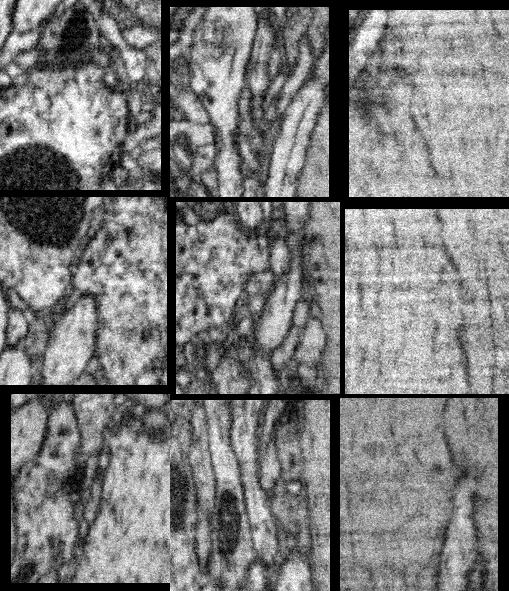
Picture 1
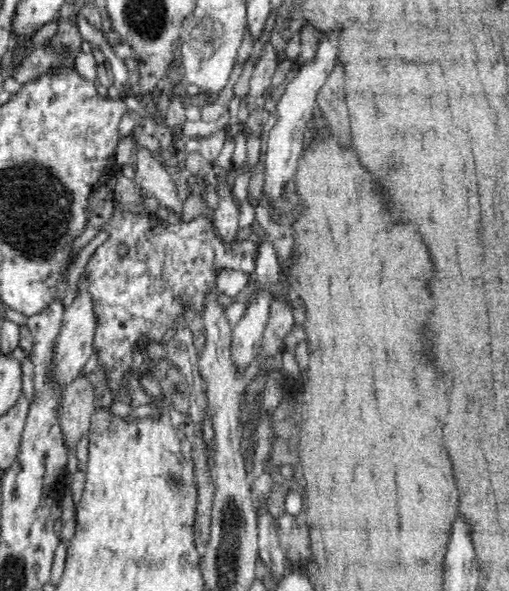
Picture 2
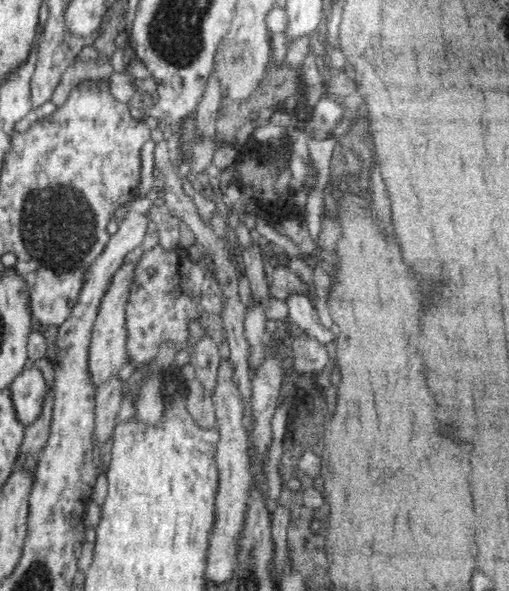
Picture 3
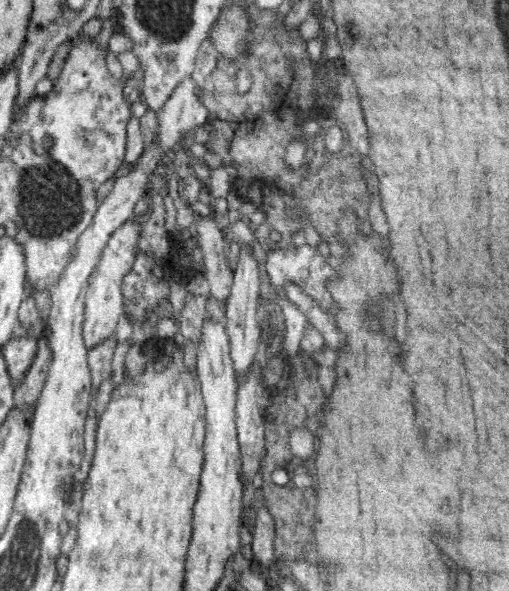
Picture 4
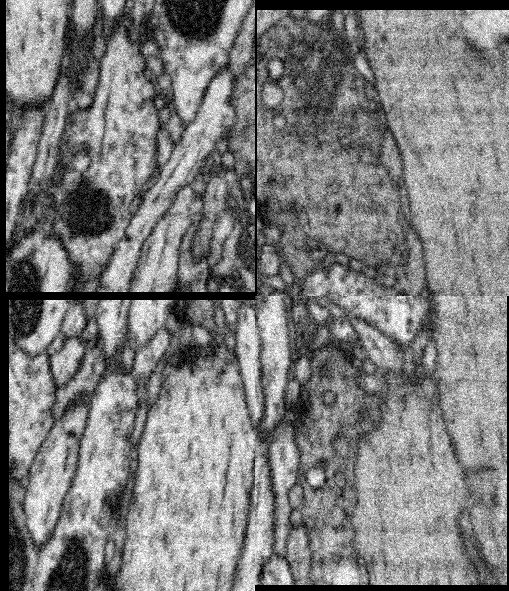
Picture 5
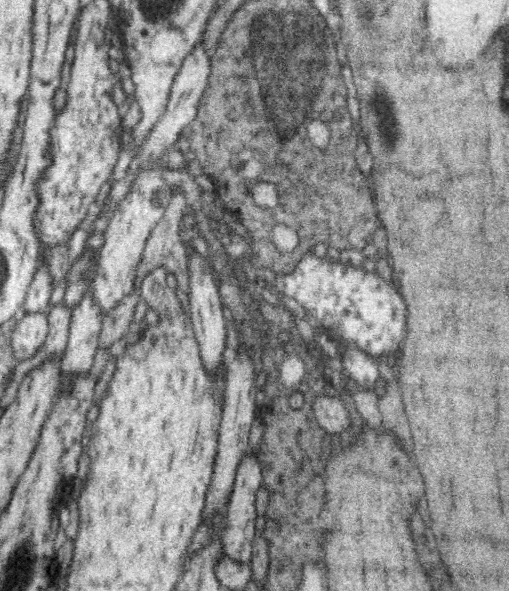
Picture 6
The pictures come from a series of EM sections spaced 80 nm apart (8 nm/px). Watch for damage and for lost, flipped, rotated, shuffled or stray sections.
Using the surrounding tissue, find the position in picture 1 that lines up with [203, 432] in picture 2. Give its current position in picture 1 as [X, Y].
[204, 436]

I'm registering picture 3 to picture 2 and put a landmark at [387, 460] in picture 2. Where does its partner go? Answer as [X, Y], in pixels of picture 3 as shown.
[410, 485]

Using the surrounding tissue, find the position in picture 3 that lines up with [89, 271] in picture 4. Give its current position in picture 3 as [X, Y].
[100, 296]

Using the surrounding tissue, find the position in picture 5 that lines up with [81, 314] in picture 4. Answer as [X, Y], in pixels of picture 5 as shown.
[123, 329]

